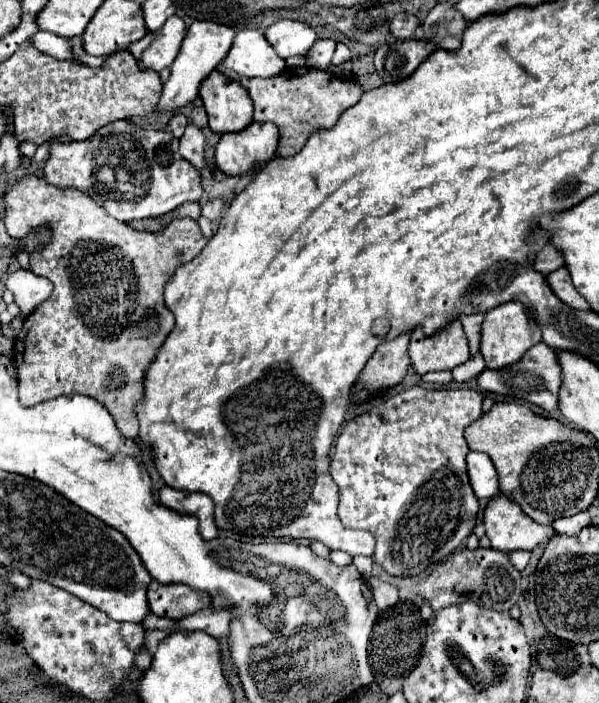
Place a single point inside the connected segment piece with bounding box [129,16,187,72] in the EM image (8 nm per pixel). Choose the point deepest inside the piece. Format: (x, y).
(157, 50)

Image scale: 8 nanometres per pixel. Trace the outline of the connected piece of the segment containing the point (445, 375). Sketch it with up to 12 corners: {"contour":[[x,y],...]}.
{"contour":[[451,370],[429,372],[423,376],[431,384],[449,384]]}

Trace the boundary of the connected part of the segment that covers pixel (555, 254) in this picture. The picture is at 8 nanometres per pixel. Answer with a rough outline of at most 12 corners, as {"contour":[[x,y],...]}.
{"contour":[[553,244],[535,258],[535,270],[551,274],[563,266],[563,252]]}

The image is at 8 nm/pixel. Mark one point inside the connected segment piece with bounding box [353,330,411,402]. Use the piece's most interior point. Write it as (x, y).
(387, 367)

